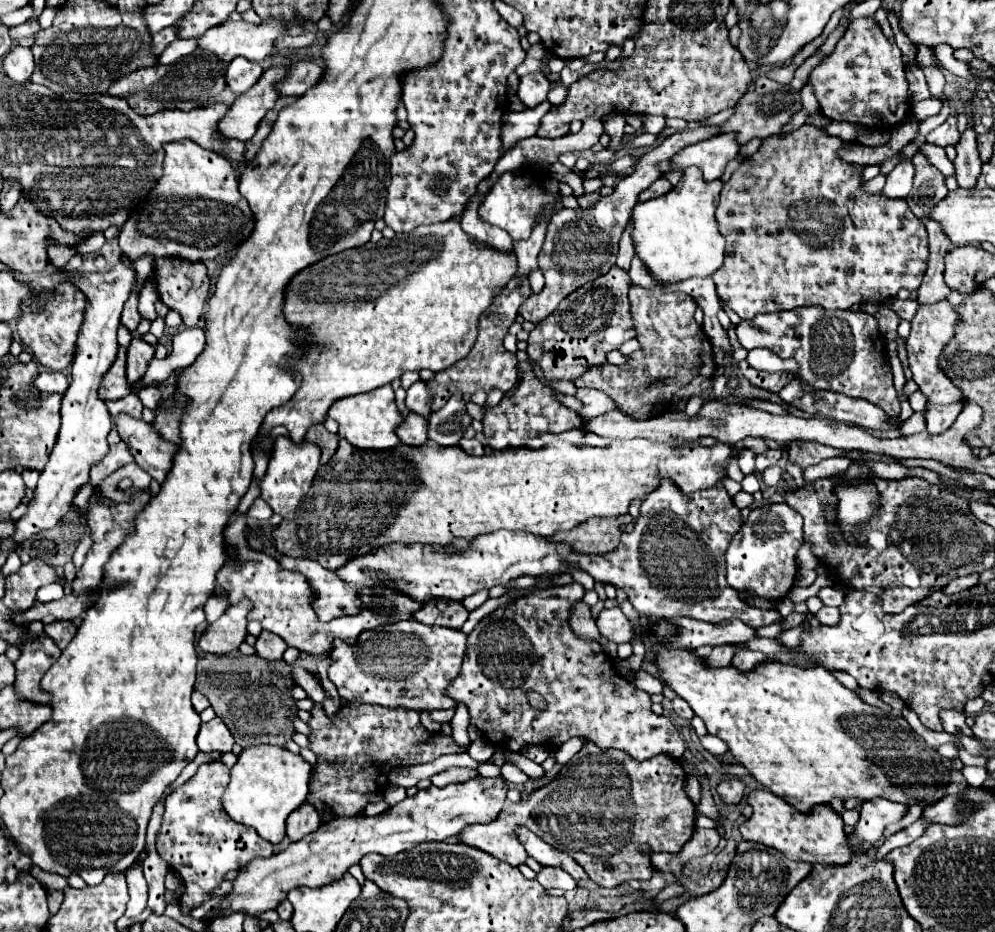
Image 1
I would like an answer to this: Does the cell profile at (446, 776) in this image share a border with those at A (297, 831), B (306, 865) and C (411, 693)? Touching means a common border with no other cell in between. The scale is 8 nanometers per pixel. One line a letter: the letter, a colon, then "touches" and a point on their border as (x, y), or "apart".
A: apart
B: touches (454, 783)
C: apart

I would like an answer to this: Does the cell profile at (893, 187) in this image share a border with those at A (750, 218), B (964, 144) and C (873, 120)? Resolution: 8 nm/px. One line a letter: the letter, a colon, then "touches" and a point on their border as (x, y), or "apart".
A: touches (892, 197)
B: apart
C: apart

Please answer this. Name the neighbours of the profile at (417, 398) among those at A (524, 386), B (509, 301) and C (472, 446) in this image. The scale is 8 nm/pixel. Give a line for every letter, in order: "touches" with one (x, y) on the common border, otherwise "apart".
A: apart
B: touches (430, 395)
C: apart

